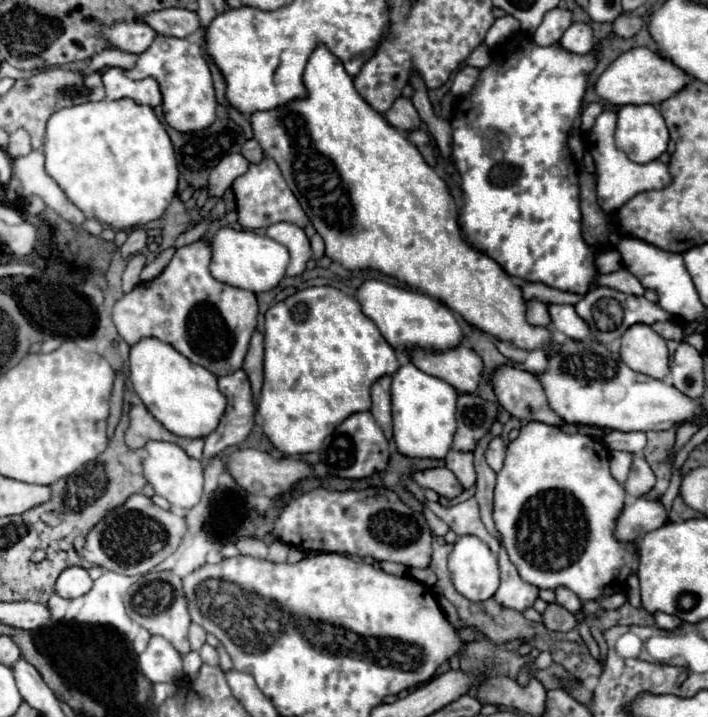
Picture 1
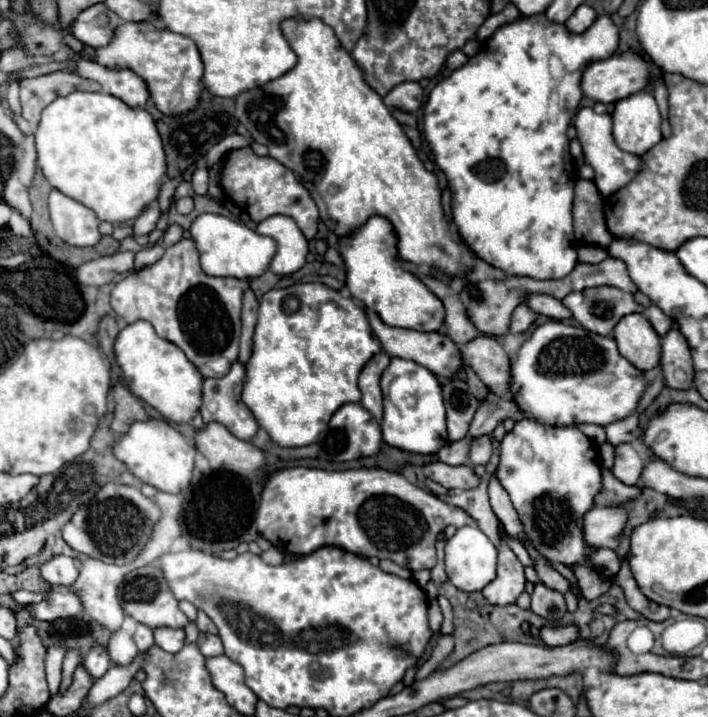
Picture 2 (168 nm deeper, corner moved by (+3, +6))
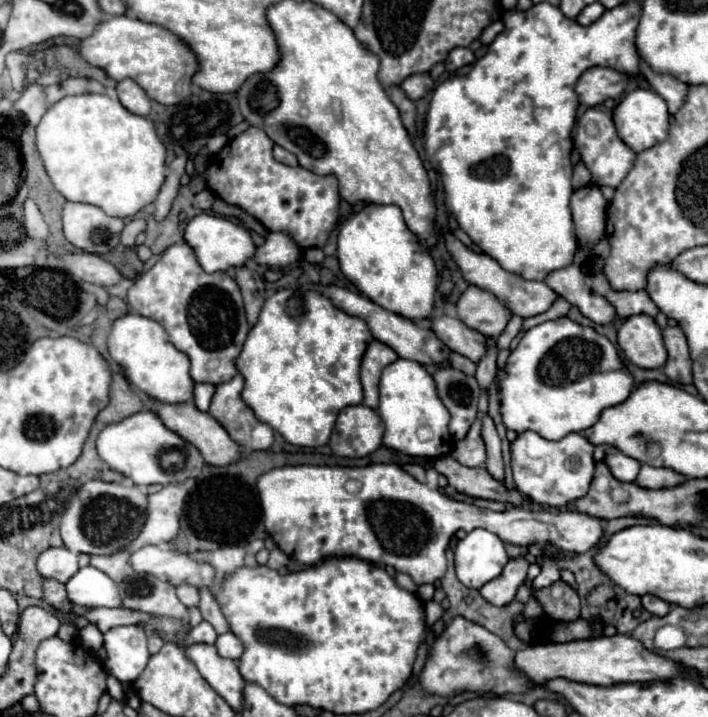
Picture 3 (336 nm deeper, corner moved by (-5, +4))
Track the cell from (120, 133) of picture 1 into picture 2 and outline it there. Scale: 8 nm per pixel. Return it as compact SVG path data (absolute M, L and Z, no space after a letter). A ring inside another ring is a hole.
M71 92L51 102L35 132L37 164L47 182L69 198L91 208L99 220L121 224L137 218L151 202L157 200L167 174L163 144L155 120L145 108L131 108L123 100L105 92Z

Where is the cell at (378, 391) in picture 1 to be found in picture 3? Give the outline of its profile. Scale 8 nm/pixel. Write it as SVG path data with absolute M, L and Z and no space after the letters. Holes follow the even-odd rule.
M371 340L367 344L367 350L365 350L365 356L361 362L361 384L363 384L363 392L365 392L363 404L367 404L369 408L377 408L377 402L379 402L377 386L379 386L381 370L395 360L397 360L397 354L387 344L383 344L379 340Z

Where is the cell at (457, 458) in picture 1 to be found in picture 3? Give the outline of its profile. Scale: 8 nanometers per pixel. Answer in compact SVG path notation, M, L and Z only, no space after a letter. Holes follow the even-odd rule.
M487 338L487 350L485 356L477 362L477 372L475 378L483 390L489 388L491 382L495 382L495 372L497 372L497 348L495 348L495 338Z

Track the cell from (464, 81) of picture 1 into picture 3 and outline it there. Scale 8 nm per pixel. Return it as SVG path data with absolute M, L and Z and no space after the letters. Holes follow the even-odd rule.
M453 48L445 60L445 68L447 68L447 72L457 72L473 62L475 62L475 56L469 48Z

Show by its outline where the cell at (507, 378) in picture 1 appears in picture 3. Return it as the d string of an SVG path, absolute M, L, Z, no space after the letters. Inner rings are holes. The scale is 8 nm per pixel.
M443 314L443 316L437 316L437 318L431 318L431 330L453 352L463 354L473 362L479 362L483 358L485 336L481 332L467 328L461 320Z

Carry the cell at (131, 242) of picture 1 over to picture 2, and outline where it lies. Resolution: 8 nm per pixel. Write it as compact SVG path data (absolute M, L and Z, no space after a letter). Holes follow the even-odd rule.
M153 202L147 210L143 210L143 214L135 220L133 224L133 236L143 236L143 234L149 234L151 230L155 230L155 224L159 220L159 208L153 208L157 206L157 202Z

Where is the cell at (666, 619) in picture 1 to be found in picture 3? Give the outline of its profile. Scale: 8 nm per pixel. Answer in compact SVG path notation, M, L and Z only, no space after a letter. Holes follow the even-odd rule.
M647 594L641 600L643 600L643 608L649 610L651 614L655 614L655 616L665 616L669 612L669 604L665 600L659 600L657 596Z

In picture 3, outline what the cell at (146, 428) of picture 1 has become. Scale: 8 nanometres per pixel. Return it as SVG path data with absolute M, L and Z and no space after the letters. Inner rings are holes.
M113 374L109 388L109 404L97 414L95 420L111 424L115 420L123 420L123 416L131 416L143 410L143 402L139 396L129 392L129 384L123 374Z

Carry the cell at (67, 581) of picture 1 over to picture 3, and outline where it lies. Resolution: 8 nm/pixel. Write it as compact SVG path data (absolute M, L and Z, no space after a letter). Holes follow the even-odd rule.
M45 548L37 558L37 570L45 578L55 578L59 582L67 582L77 570L77 554L67 548Z

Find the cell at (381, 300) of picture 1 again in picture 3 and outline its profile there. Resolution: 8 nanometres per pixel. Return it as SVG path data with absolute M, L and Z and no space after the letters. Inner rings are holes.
M369 204L351 214L339 230L337 258L339 268L357 290L405 318L427 318L435 304L437 268L421 240L407 228L403 212L395 204Z

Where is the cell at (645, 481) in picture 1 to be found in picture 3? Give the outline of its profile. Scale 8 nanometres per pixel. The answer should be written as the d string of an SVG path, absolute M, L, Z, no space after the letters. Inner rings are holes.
M617 448L605 450L605 464L609 466L611 474L621 482L633 482L635 476L639 474L639 468L641 468L641 464L637 460L623 456L623 452L619 452Z

